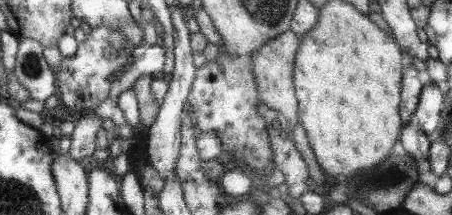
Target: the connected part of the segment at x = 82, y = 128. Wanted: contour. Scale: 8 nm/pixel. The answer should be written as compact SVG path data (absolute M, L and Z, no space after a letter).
M95 112L82 113L72 135L72 145L69 151L72 158L79 162L86 157L94 156L98 151L98 133L104 129L104 118Z

